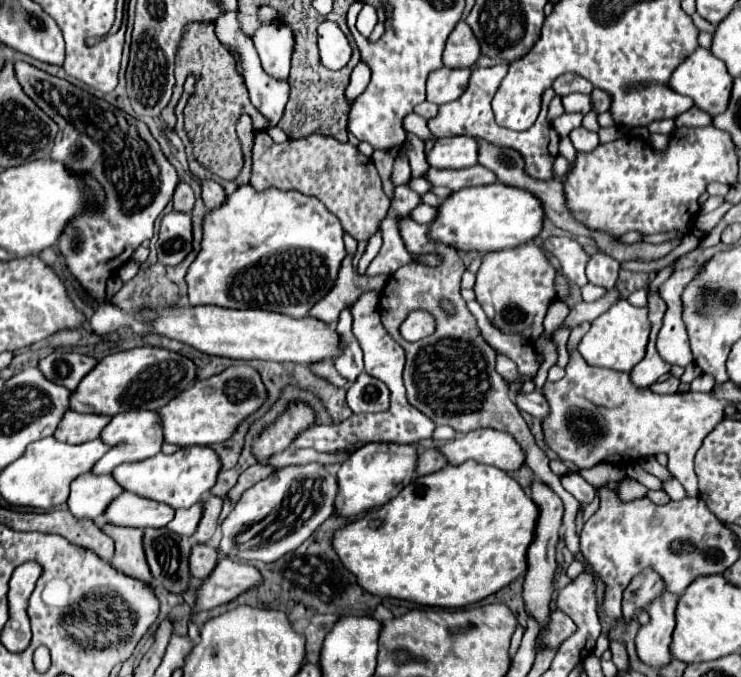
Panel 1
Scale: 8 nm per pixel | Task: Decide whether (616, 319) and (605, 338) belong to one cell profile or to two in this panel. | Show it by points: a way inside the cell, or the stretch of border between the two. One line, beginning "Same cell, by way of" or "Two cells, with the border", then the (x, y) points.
Same cell, by way of (613, 328)

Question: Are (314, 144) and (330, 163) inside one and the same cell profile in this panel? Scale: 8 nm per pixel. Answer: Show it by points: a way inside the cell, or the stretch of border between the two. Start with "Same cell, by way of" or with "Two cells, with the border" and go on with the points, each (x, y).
Same cell, by way of (334, 159)

